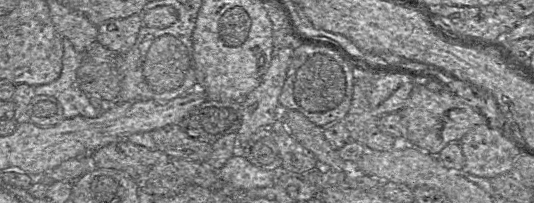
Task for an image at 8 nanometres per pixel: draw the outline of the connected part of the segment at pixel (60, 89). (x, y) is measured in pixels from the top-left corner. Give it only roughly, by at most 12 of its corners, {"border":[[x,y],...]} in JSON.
{"border":[[62,38],[62,71],[55,81],[34,86],[55,97],[65,118],[102,114],[81,90],[77,71],[83,53]]}

